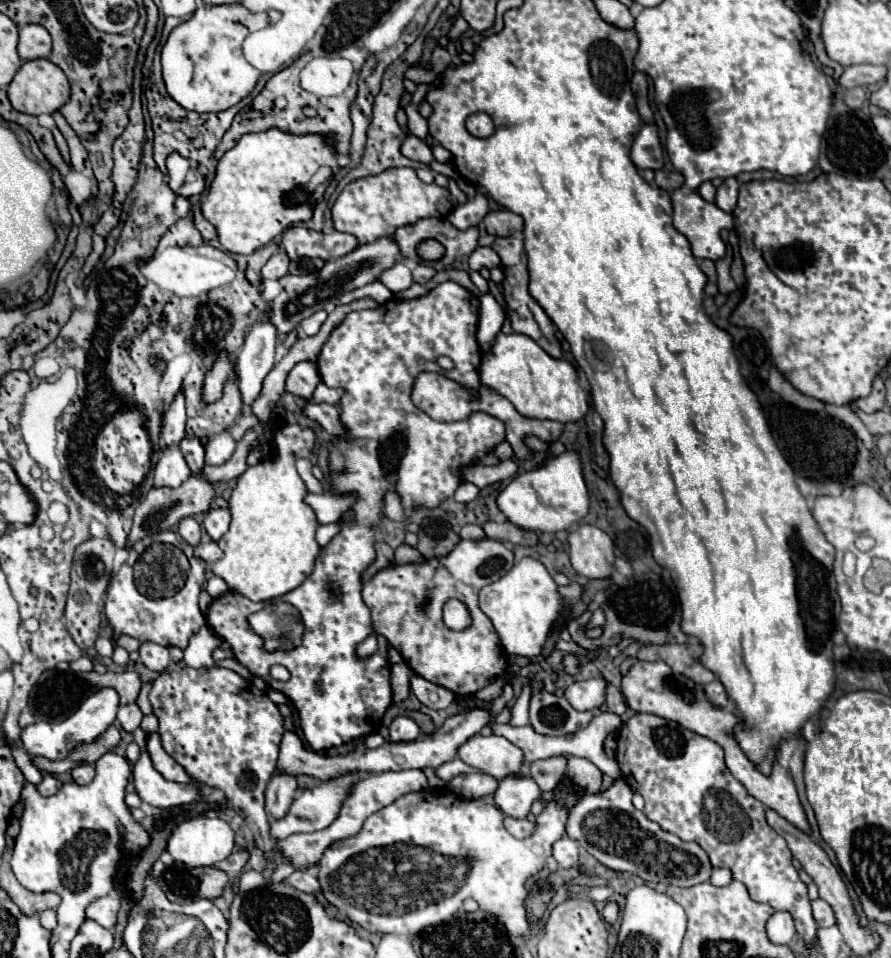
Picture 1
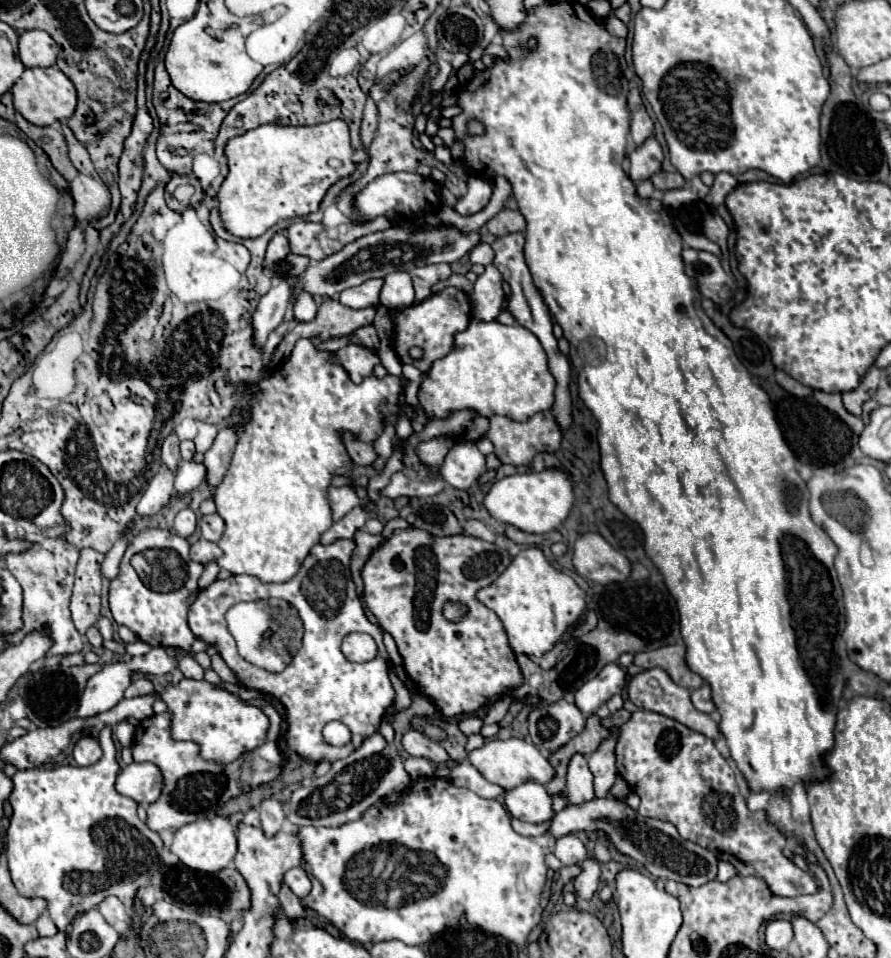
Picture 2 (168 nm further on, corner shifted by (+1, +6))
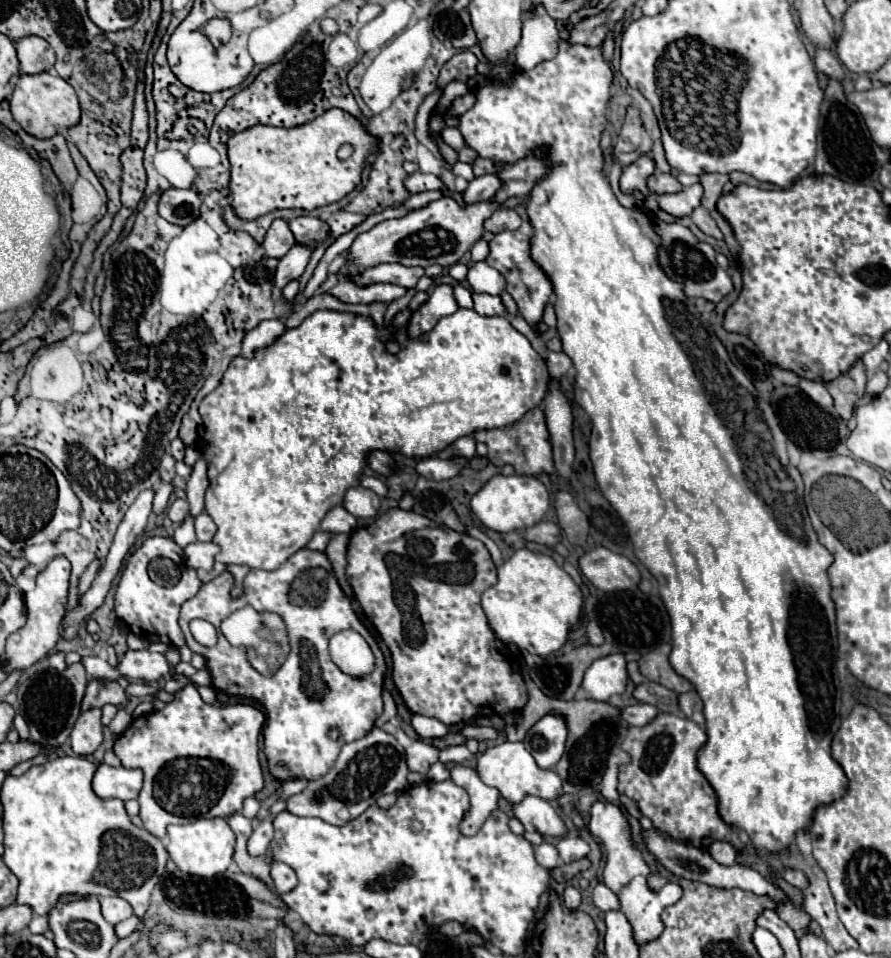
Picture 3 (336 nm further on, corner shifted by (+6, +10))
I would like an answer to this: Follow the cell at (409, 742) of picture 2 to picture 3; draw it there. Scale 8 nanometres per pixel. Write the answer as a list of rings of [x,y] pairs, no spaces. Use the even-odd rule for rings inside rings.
[[[416,740],[410,748],[406,748],[406,760],[410,772],[420,772],[426,776],[428,768],[438,762],[438,750],[424,740]]]

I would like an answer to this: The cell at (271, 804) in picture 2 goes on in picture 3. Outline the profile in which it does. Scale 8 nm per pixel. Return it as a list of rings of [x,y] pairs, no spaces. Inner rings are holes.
[[[262,820],[256,824],[250,840],[248,840],[248,854],[250,856],[262,856],[268,852],[268,846],[272,842],[274,836],[274,828],[272,828],[272,820]]]

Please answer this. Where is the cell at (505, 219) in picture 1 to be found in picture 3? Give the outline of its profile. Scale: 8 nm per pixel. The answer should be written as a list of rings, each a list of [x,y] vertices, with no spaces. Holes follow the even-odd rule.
[[[498,208],[486,222],[484,222],[484,228],[490,230],[492,234],[498,234],[498,232],[504,232],[504,230],[518,230],[522,224],[520,216],[514,212],[514,210],[508,210],[508,208]]]

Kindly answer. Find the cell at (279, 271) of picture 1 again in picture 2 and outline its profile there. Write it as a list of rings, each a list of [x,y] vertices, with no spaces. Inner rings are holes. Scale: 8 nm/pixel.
[[[279,232],[279,234],[275,234],[275,236],[273,236],[273,240],[271,240],[271,242],[269,242],[269,246],[267,246],[265,266],[271,266],[271,264],[275,264],[275,262],[283,260],[287,254],[289,254],[289,242],[287,242],[285,234],[283,234],[283,232]]]

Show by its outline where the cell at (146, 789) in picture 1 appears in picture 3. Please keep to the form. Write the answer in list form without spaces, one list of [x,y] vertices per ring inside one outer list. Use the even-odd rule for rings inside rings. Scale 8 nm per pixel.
[[[104,762],[98,764],[98,770],[92,780],[92,790],[98,798],[110,800],[118,798],[122,802],[138,798],[142,788],[142,770],[128,768],[112,768]]]

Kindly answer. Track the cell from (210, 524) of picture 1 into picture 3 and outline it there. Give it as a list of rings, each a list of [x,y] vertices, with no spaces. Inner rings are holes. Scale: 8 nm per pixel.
[[[202,512],[202,514],[196,516],[194,528],[196,528],[196,538],[200,542],[210,542],[214,538],[214,534],[216,534],[216,526],[214,526],[212,518],[206,512]]]

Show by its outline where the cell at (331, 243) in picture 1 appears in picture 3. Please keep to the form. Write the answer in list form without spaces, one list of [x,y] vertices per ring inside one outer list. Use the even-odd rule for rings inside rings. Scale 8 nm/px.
[[[300,216],[300,218],[290,220],[288,224],[290,224],[290,230],[292,230],[296,242],[308,244],[308,246],[322,242],[330,234],[330,228],[326,226],[326,222],[322,222],[320,218],[314,218],[314,216]]]

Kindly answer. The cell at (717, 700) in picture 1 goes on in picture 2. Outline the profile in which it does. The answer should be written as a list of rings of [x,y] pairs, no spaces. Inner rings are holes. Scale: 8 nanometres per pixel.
[[[703,684],[701,688],[693,690],[691,692],[691,700],[693,700],[693,706],[699,710],[699,712],[707,712],[711,714],[715,710],[715,704],[711,700],[711,686],[709,684]]]

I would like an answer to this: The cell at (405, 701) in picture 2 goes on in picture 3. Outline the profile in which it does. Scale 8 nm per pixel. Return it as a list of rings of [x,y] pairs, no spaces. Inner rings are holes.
[[[384,692],[384,712],[382,712],[382,716],[376,720],[376,726],[382,728],[382,726],[384,726],[390,718],[394,718],[394,716],[396,716],[396,704],[394,704],[390,692]]]

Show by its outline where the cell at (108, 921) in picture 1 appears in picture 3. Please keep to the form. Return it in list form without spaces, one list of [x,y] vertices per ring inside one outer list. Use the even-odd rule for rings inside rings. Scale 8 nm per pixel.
[[[118,896],[100,898],[100,904],[102,904],[102,914],[110,924],[118,924],[118,922],[122,922],[134,914],[132,906]]]

